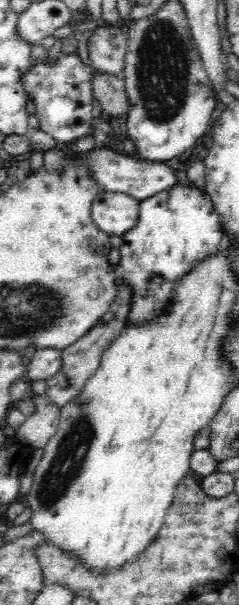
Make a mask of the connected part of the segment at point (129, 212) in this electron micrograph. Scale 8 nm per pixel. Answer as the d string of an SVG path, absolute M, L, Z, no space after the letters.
M100 192L92 203L91 220L105 234L122 237L136 226L139 204L128 194Z

